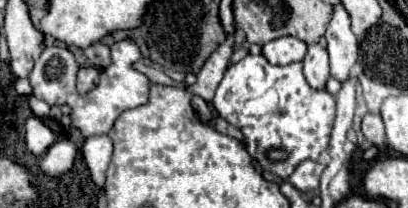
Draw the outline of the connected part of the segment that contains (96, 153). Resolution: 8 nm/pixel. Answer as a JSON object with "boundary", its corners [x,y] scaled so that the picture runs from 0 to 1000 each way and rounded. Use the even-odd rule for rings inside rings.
{"boundary":[[[267,649],[218,659],[203,697],[208,784],[223,822],[228,870],[243,899],[252,899],[252,880],[257,880],[257,822],[262,822],[262,793],[272,774],[272,745],[277,745],[277,678],[272,678]]]}

